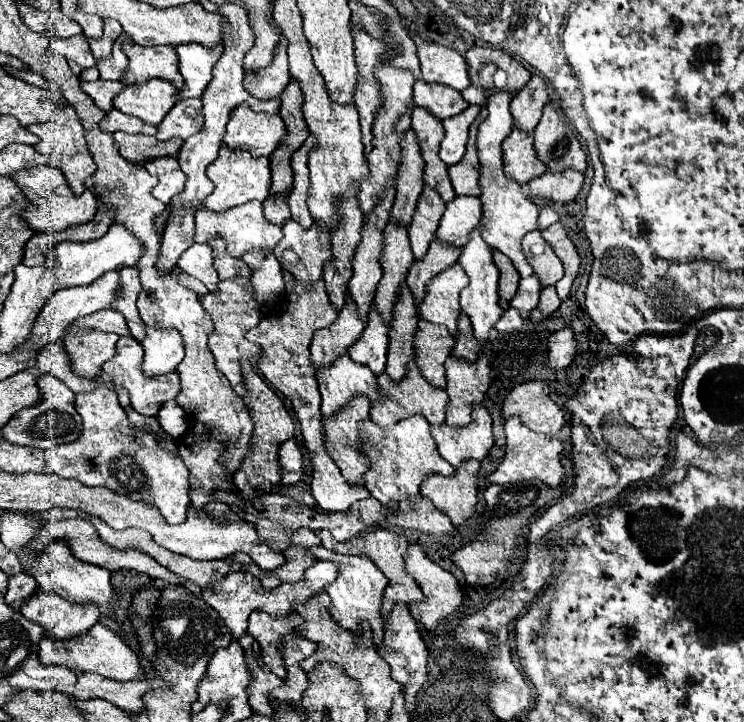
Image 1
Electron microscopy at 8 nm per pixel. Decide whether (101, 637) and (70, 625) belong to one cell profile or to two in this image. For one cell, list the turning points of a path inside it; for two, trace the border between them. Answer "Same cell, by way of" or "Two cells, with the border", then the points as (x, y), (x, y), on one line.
Two cells, with the border (45, 632), (51, 638), (65, 641), (66, 639), (78, 638), (80, 635), (86, 634), (86, 631), (89, 631), (101, 620)

